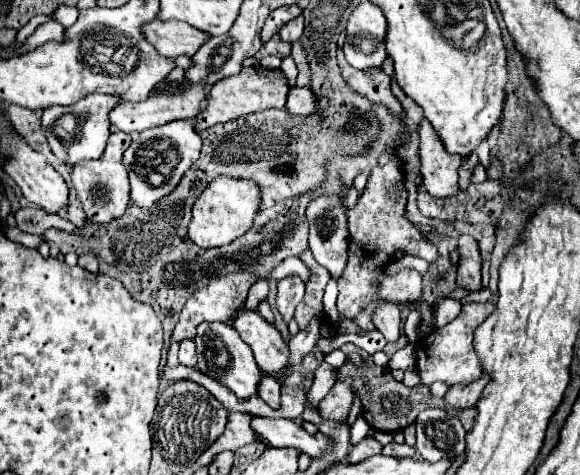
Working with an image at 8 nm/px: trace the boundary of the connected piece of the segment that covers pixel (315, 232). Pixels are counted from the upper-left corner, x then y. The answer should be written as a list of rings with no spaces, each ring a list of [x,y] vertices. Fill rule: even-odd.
[[[317,197],[309,203],[307,217],[309,217],[309,249],[315,261],[329,269],[331,277],[339,277],[347,263],[347,249],[349,249],[349,231],[347,231],[347,215],[345,205],[337,197]]]

